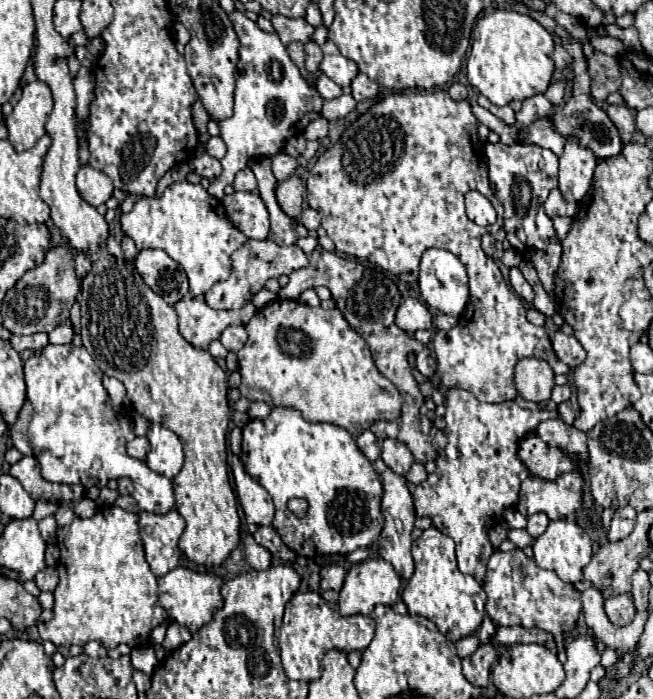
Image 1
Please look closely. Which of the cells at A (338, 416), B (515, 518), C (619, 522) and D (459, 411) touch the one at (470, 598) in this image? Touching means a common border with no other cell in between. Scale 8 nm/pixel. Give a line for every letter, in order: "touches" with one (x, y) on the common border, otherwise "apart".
A: apart
B: apart
C: apart
D: touches (455, 555)

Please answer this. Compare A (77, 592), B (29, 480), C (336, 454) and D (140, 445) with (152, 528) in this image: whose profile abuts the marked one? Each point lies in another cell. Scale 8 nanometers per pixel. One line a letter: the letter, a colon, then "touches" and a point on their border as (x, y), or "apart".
A: touches (143, 548)
B: apart
C: apart
D: apart

